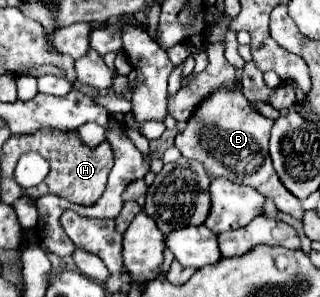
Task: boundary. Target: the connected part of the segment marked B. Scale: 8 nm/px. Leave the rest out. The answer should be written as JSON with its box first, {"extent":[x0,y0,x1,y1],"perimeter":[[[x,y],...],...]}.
{"extent":[175,88,303,220],"perimeter":[[[217,88],[197,104],[191,118],[187,120],[185,130],[175,136],[175,146],[185,158],[203,162],[209,178],[225,176],[239,184],[253,186],[263,196],[271,198],[281,212],[303,220],[301,202],[291,196],[287,188],[283,188],[279,176],[275,176],[275,168],[271,168],[271,156],[267,152],[271,124],[273,120],[251,110],[241,88]]]}

